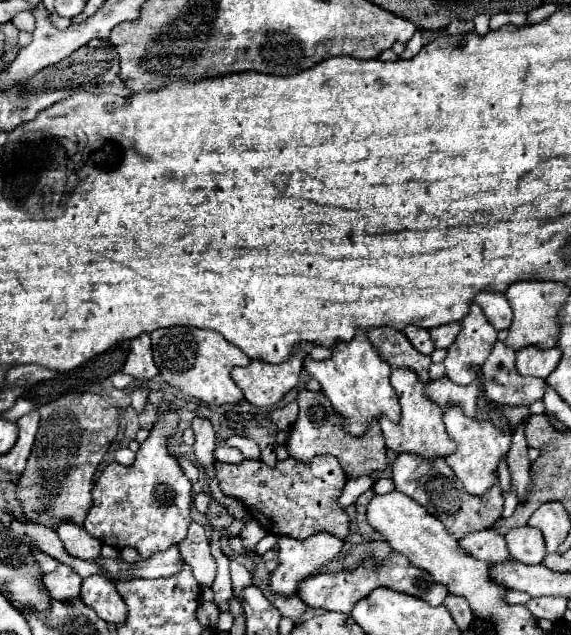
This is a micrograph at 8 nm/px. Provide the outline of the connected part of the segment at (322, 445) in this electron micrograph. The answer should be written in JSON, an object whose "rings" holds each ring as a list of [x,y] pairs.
{"rings":[[[302,389],[298,393],[296,403],[298,403],[298,419],[290,427],[290,439],[286,443],[290,457],[308,461],[316,455],[334,455],[342,463],[342,469],[346,471],[348,479],[356,479],[362,475],[374,475],[374,473],[378,475],[382,469],[386,469],[388,451],[382,439],[382,431],[378,431],[378,423],[370,427],[370,435],[364,435],[362,439],[354,439],[352,435],[346,435],[340,415],[334,411],[334,407],[330,405],[324,393]]]}

